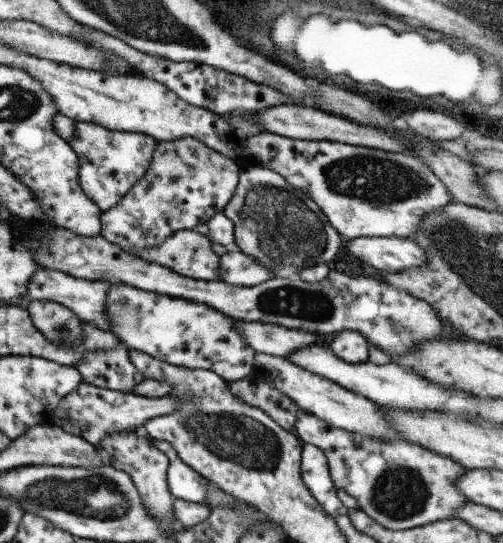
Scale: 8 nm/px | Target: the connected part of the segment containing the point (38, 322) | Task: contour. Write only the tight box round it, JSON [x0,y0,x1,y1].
[26,300,81,345]

